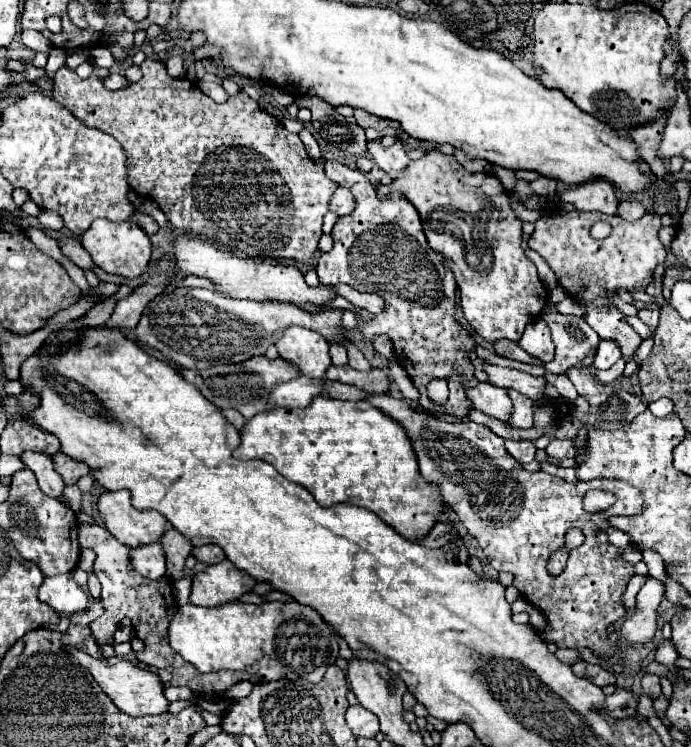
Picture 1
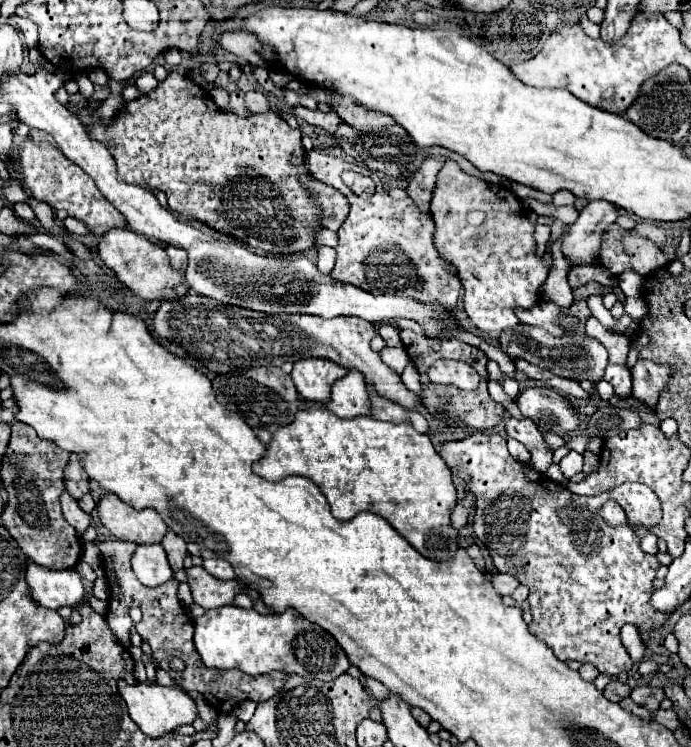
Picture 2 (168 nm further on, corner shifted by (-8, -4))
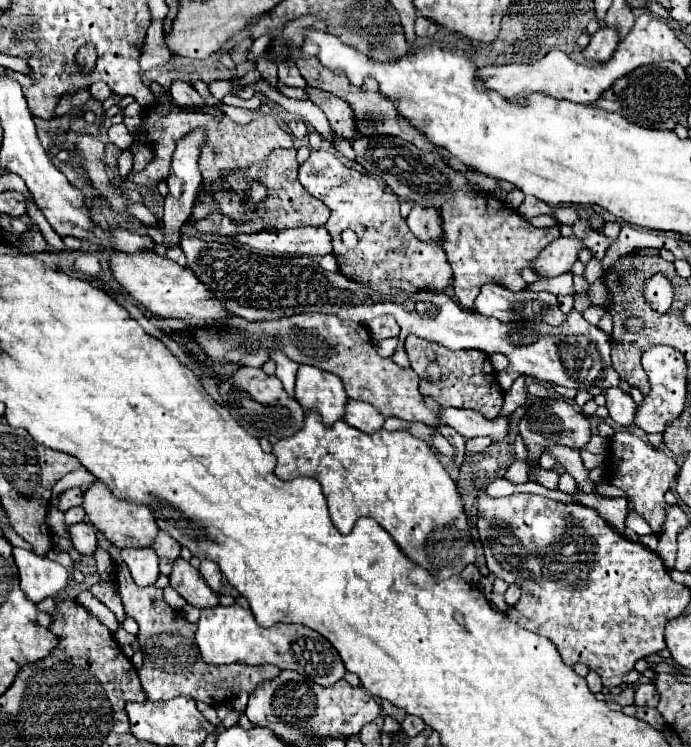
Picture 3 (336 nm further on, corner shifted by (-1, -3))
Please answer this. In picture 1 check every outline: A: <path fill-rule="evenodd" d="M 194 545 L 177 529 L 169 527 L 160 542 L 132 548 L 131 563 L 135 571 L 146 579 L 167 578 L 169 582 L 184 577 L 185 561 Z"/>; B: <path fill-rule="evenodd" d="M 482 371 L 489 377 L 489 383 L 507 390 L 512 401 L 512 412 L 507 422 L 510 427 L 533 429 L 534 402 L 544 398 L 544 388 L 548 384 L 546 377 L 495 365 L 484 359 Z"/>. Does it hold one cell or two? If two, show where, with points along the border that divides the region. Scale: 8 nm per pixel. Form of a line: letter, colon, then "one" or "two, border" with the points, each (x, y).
A: two, border (160, 542), (161, 548), (164, 551), (165, 576)
B: two, border (506, 389), (513, 388), (535, 400)

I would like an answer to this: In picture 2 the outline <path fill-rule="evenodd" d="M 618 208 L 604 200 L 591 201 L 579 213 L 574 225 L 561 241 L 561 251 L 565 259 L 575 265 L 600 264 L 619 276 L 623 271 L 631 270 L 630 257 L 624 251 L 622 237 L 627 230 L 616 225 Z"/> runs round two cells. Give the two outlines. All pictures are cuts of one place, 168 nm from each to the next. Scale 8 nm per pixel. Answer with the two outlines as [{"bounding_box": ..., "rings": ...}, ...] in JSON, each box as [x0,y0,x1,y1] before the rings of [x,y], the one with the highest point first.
[{"bounding_box":[561,200,618,265],"rings":[[[604,200],[591,201],[579,213],[574,225],[561,241],[565,259],[575,265],[599,264],[603,236],[616,222],[618,208]]]},{"bounding_box":[599,223,631,276],"rings":[[[612,223],[600,247],[599,264],[606,267],[613,275],[619,276],[623,271],[631,270],[630,257],[624,251],[622,237],[627,230]]]}]

